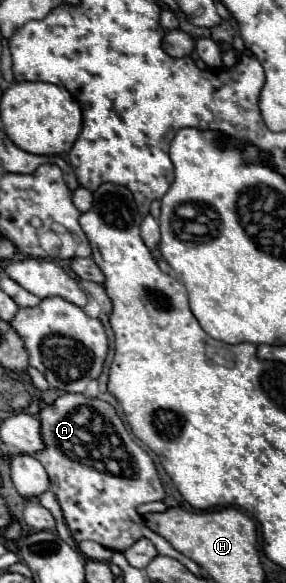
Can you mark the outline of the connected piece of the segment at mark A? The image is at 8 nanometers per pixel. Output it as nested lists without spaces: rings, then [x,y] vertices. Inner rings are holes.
[[[64,394],[40,412],[40,422],[46,448],[34,456],[48,472],[50,490],[56,494],[76,542],[92,540],[112,552],[126,552],[138,538],[148,538],[162,556],[182,556],[152,532],[136,510],[140,504],[164,500],[166,494],[152,458],[134,442],[108,402]]]

